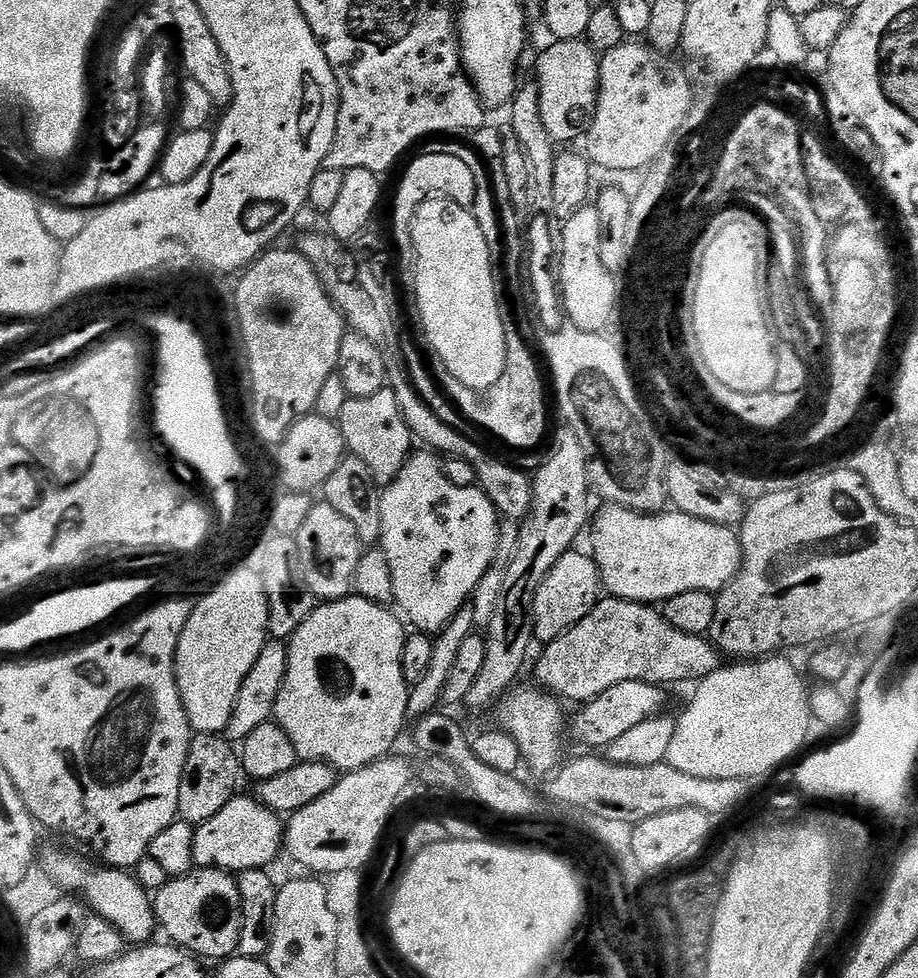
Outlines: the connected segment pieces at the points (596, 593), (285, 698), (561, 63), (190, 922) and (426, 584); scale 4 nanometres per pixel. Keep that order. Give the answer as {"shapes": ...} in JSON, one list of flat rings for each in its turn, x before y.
{"shapes":[[[573,550,562,554,558,562,554,562,554,570,546,574,542,586,538,586,536,597,532,603,532,635,541,645,548,644,551,640,557,640,562,634,566,634,601,599,602,585,600,573,596,570,596,561,591,555,584,556,579,550]],[[349,594,343,600,321,603,287,641,286,678,282,690,278,690,274,720,286,730,286,738,294,742,294,750,301,761,318,760,346,773,382,760,395,749,392,747,408,720,410,685,402,674,405,625,395,611,388,611,392,610,383,604]],[[587,39,557,40,539,53,536,60,536,79,534,85,538,90,540,120,546,134,552,142,558,140,576,140,585,135,592,124,592,115,596,109,596,99,600,89,600,56]],[[196,868,186,876,170,878,166,886,154,893,154,911,159,931,164,931,175,947,205,961,223,962,237,955,242,934,242,904,233,873,223,872,221,868]],[[423,450,413,451,407,462,402,466,402,470,398,470,398,474,394,478,394,482,390,482,379,493,380,498,380,521,382,522,382,530,378,541,379,551,383,552,386,562,390,566,390,578,392,579,392,599,395,607,398,609,399,615,403,617,409,625,413,624,415,631,420,634,438,634,446,625,459,614,460,611,471,601,473,594,476,593,478,582,482,582,484,575,492,569,492,563,496,560,496,550,500,545,500,530,502,527,501,517,498,515,496,508,488,500,488,495,479,487,473,486,463,488,462,486,454,486,454,482,448,480,448,476,443,470,441,461,431,451]]]}

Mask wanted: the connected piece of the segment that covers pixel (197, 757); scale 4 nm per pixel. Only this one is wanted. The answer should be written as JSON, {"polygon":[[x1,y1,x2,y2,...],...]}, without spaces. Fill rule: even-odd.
{"polygon":[[197,735,186,754,182,786,178,786,179,819,193,826,210,822,210,818,214,818,214,814,218,814,218,810,237,795,236,783,239,780,242,780,242,769,237,749,223,735]]}

